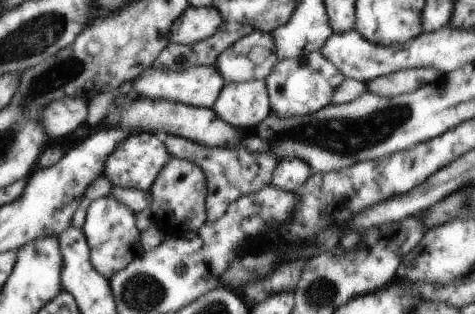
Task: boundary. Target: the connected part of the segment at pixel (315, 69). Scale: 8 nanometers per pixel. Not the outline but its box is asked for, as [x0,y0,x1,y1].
[266,51,344,118]

